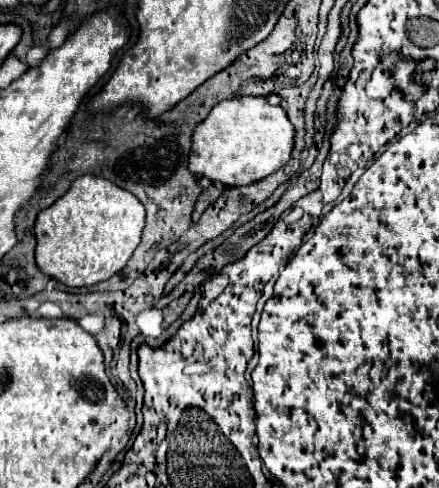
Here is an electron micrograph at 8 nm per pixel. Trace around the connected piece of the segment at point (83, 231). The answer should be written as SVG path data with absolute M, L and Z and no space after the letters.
M84 175L78 177L72 187L48 209L40 211L34 225L36 235L36 265L48 277L68 285L68 287L90 287L100 281L116 275L132 257L134 249L140 243L140 235L144 229L144 205L124 189L118 189L112 181L102 177Z

